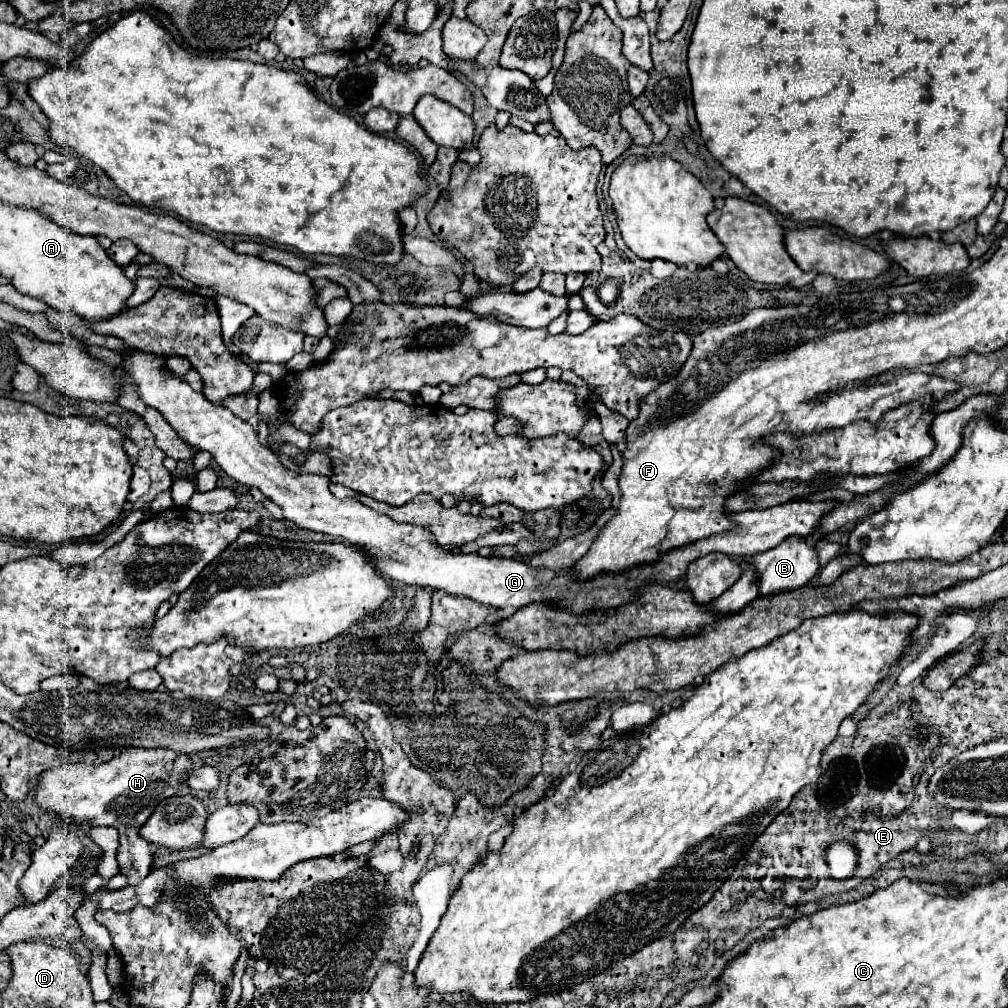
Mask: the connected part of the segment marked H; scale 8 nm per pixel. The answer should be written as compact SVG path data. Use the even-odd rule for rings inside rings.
M125 747L117 757L99 765L73 763L43 773L35 789L35 799L41 809L51 809L53 815L91 825L115 827L120 835L117 850L120 873L126 877L129 885L135 885L149 875L153 861L151 843L139 839L139 827L143 827L145 819L151 817L151 811L155 811L163 799L179 791L187 771L191 771L191 757L185 753L177 755L165 747Z

